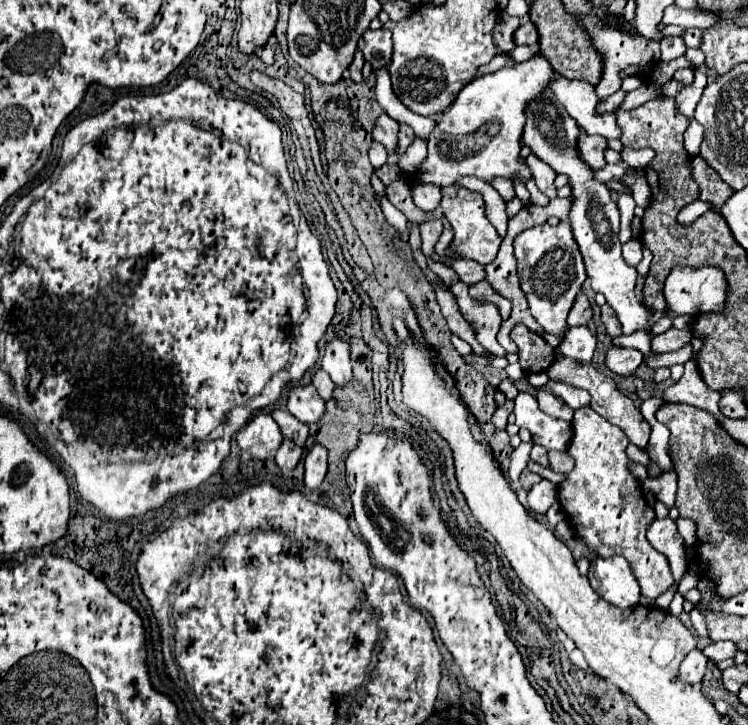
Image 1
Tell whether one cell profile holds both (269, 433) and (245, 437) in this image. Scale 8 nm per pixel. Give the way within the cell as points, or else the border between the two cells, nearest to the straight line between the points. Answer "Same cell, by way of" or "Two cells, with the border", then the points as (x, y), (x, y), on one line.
Same cell, by way of (263, 422)

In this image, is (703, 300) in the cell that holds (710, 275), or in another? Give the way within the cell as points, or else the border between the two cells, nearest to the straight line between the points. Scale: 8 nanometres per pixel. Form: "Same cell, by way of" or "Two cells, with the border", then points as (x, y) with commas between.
Same cell, by way of (707, 288)

